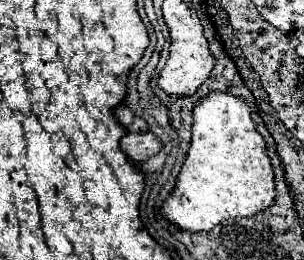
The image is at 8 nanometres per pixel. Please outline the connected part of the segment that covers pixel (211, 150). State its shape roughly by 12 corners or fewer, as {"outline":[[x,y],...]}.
{"outline":[[210,92],[160,212],[190,232],[274,202],[242,98]]}

